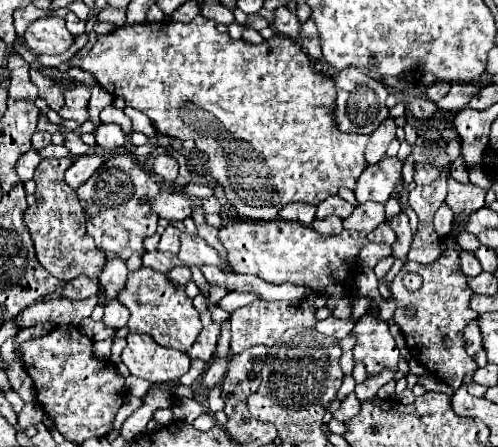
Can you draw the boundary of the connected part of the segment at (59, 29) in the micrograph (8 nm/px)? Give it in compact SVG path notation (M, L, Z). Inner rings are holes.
M46 16L34 20L26 28L24 42L34 54L62 54L72 46L74 36L68 32L62 18Z

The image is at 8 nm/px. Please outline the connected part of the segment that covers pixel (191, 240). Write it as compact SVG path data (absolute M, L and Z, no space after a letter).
M170 222L174 228L180 230L180 242L182 242L182 248L180 248L180 254L178 258L186 264L192 264L192 266L204 266L204 264L214 264L218 266L220 270L224 272L230 272L230 268L220 260L218 252L214 248L210 248L198 234L188 234L184 224L182 222Z

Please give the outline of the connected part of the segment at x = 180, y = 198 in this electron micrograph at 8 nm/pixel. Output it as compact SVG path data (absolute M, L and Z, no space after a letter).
M162 190L154 204L152 204L154 212L164 218L164 220L184 220L190 216L192 212L192 206L190 206L190 200L184 196L184 194L178 194L178 192L172 192L172 190Z

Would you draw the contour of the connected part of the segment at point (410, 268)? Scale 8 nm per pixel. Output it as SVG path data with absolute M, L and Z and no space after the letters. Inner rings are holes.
M450 236L446 240L446 252L442 258L438 258L432 264L408 262L402 266L402 270L394 276L394 280L390 284L392 298L396 300L394 322L400 326L412 358L416 362L420 362L430 372L432 378L448 384L452 390L458 390L462 386L462 378L466 372L474 372L478 368L476 362L464 350L464 338L462 338L464 326L470 320L476 320L478 314L474 310L470 310L472 292L468 288L468 278L460 270L458 252L460 252L460 246ZM410 272L422 276L422 288L416 292L408 292L402 282L402 278ZM406 304L412 304L416 308L414 318L408 318L404 314Z

